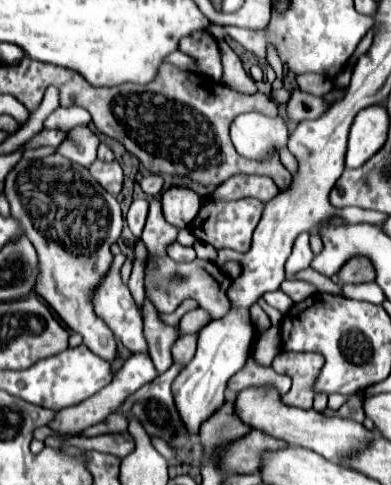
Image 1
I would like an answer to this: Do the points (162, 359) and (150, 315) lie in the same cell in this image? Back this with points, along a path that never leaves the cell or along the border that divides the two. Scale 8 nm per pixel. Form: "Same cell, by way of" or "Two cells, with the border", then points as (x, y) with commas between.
Same cell, by way of (163, 338)

